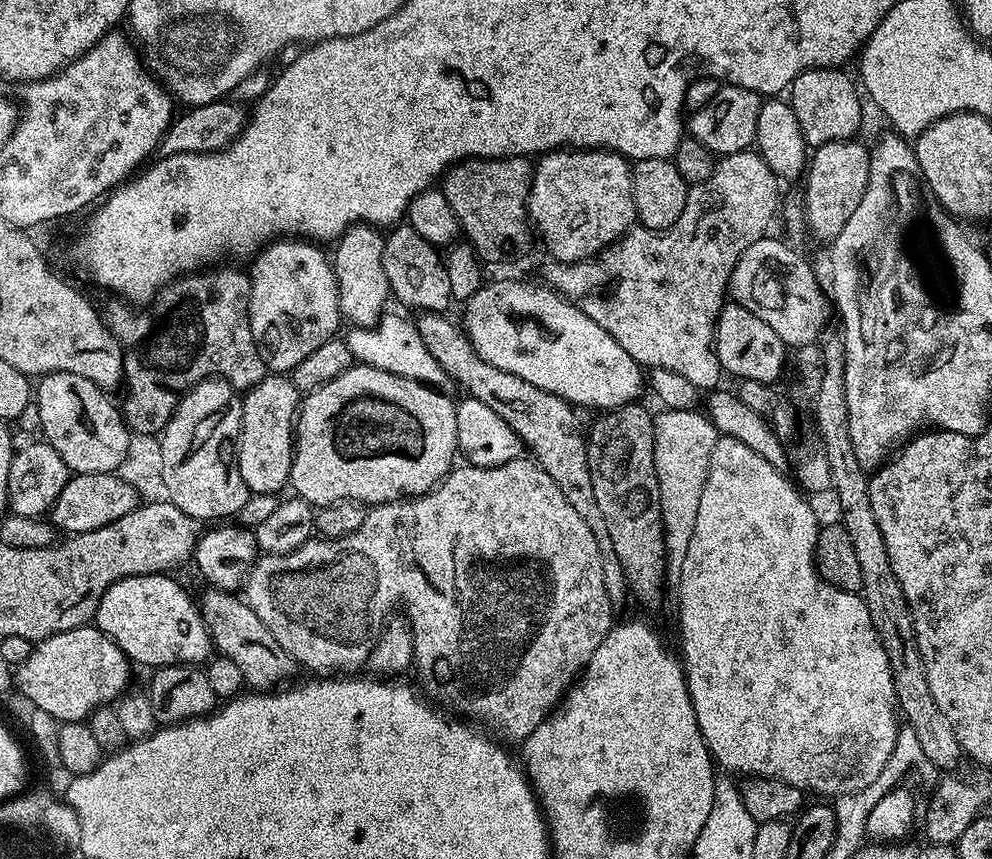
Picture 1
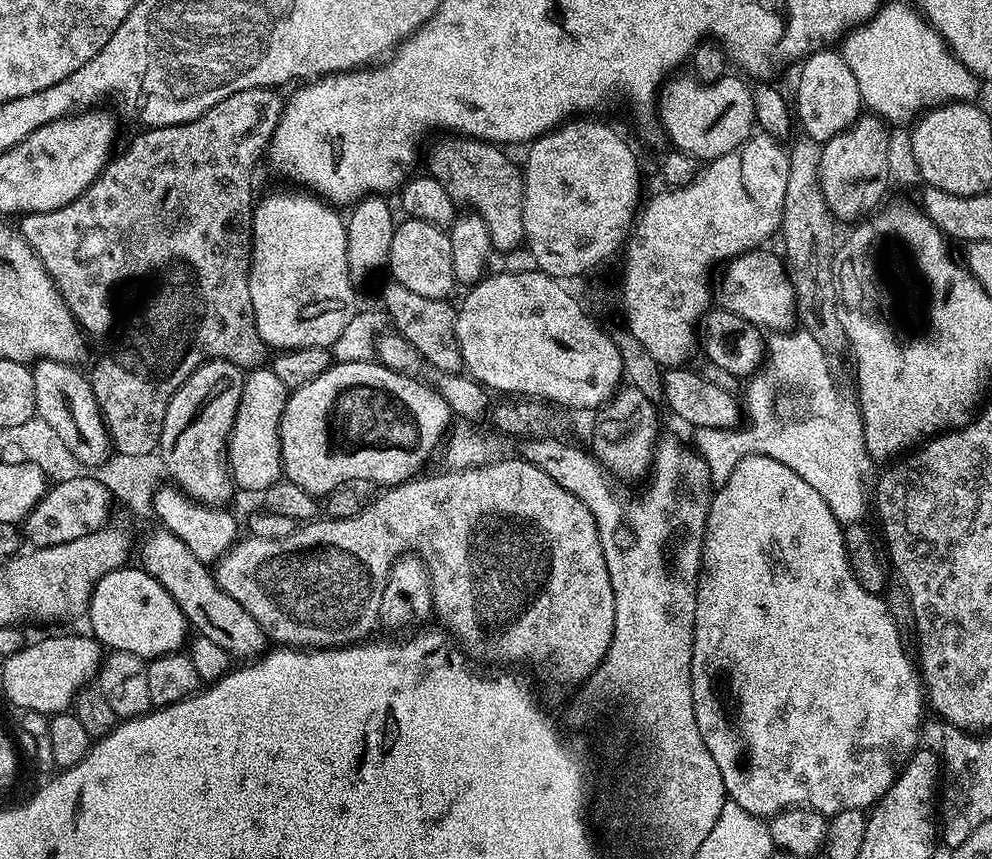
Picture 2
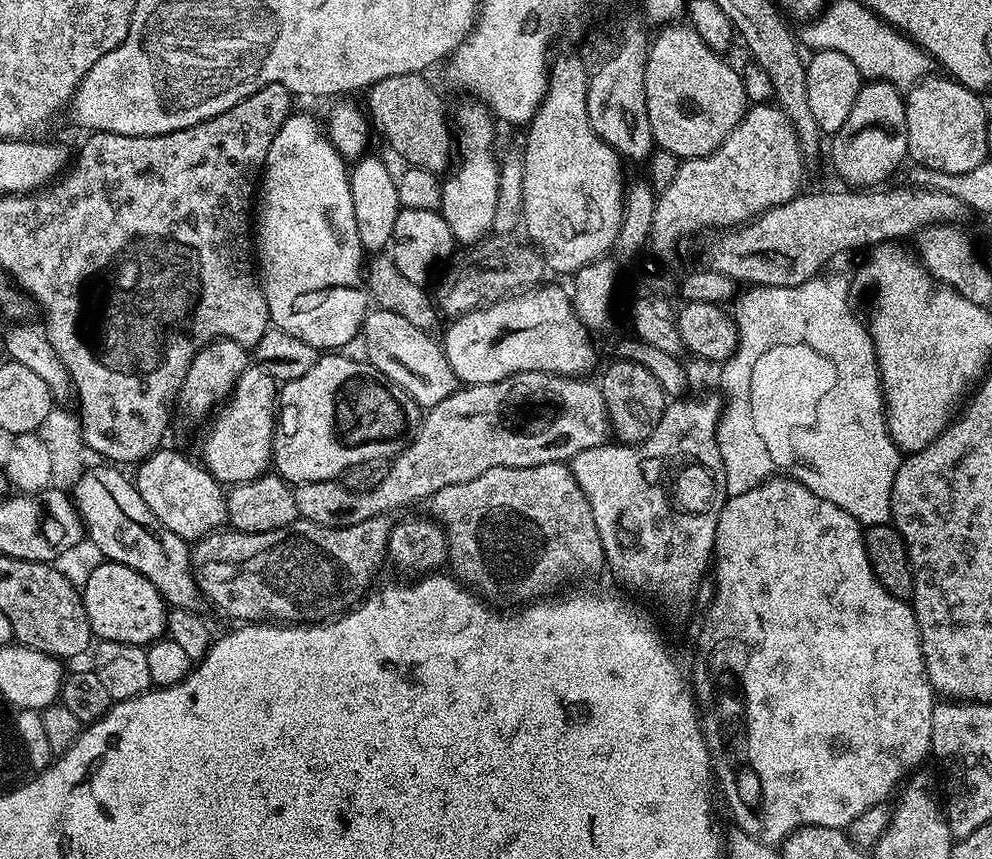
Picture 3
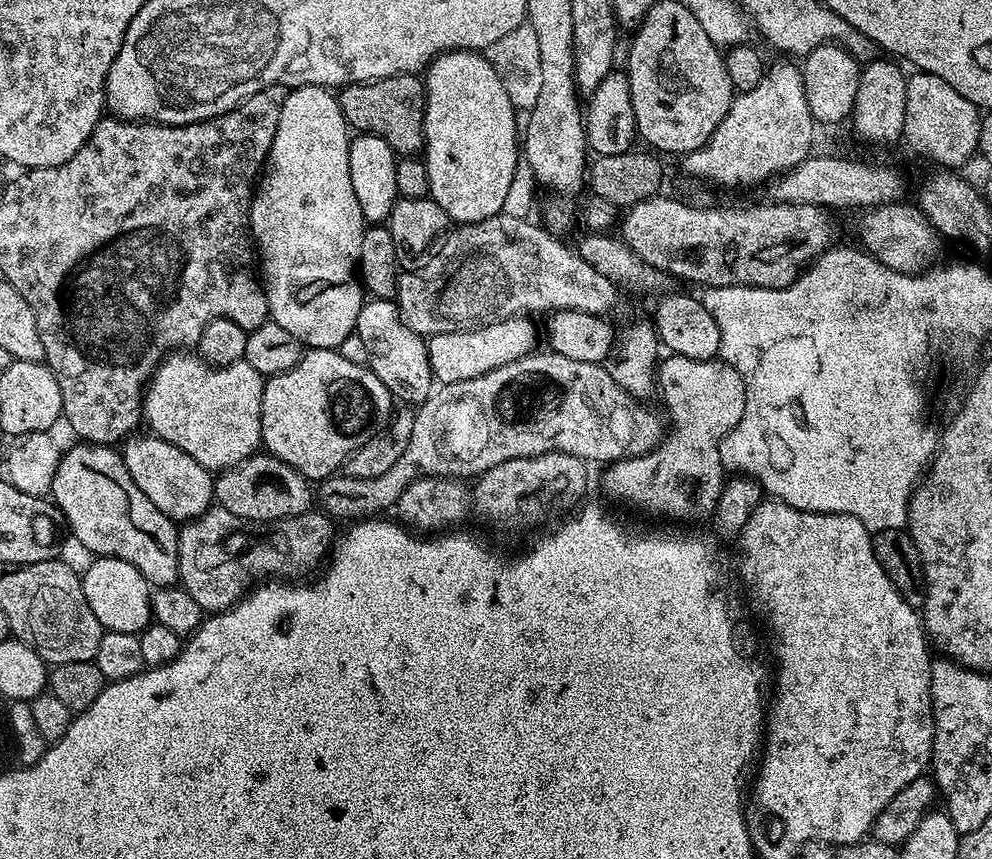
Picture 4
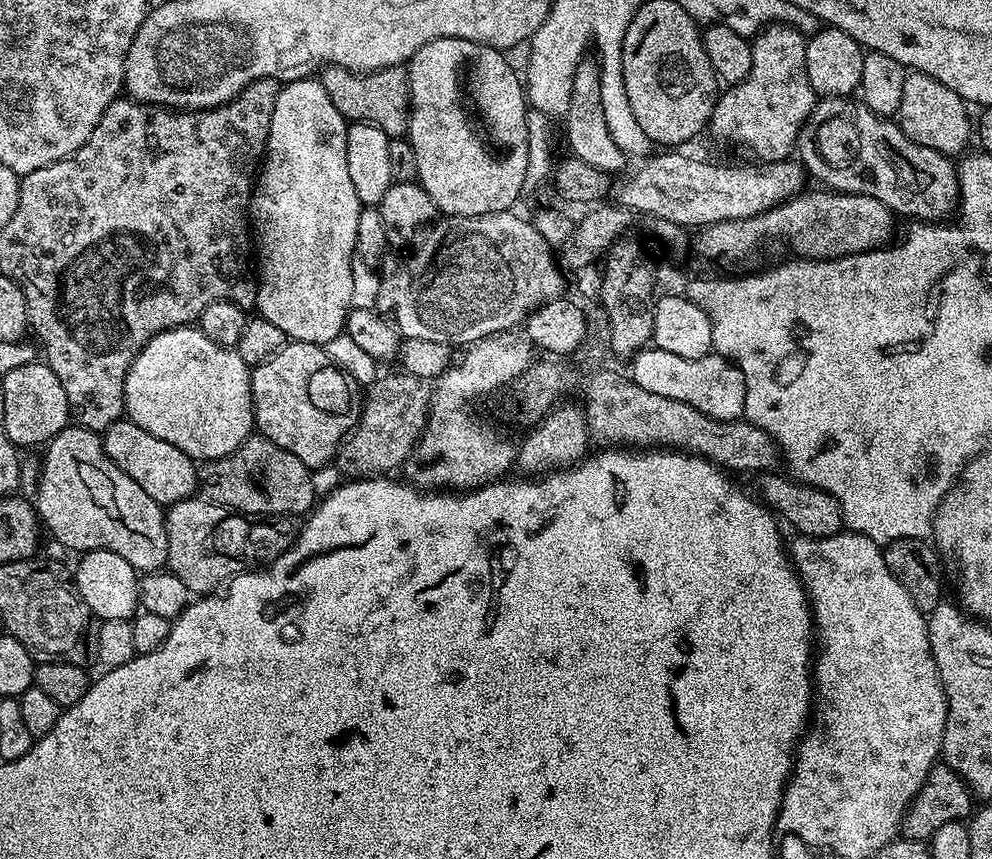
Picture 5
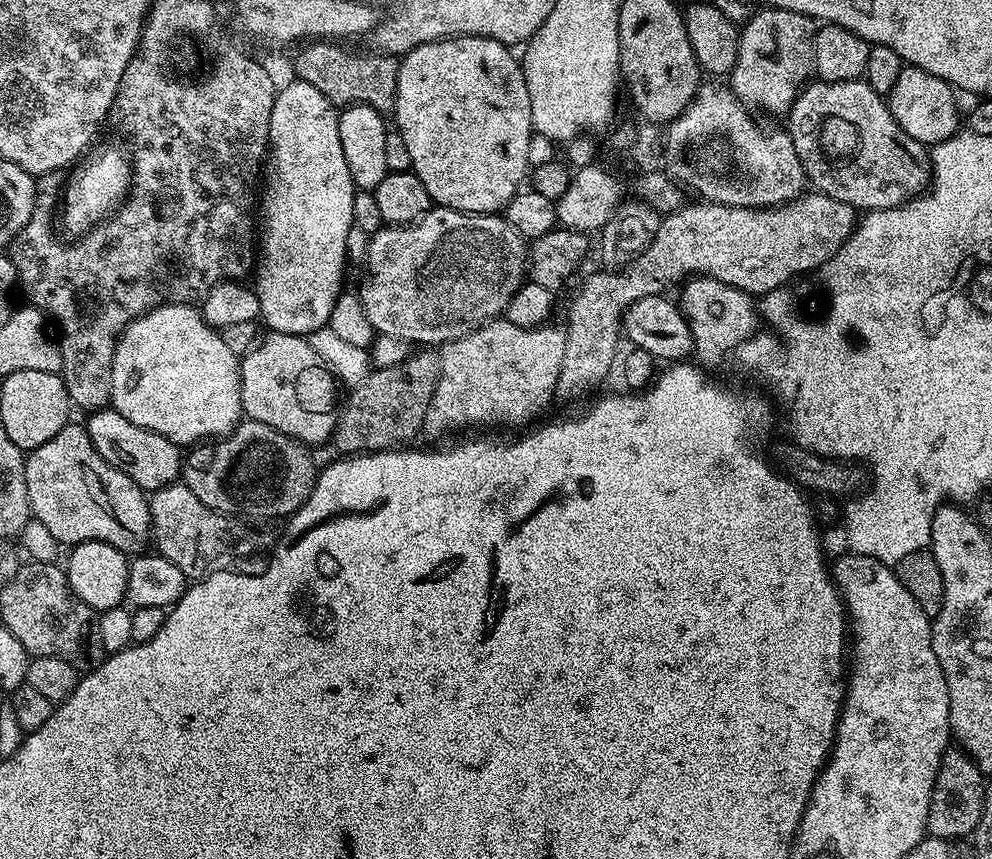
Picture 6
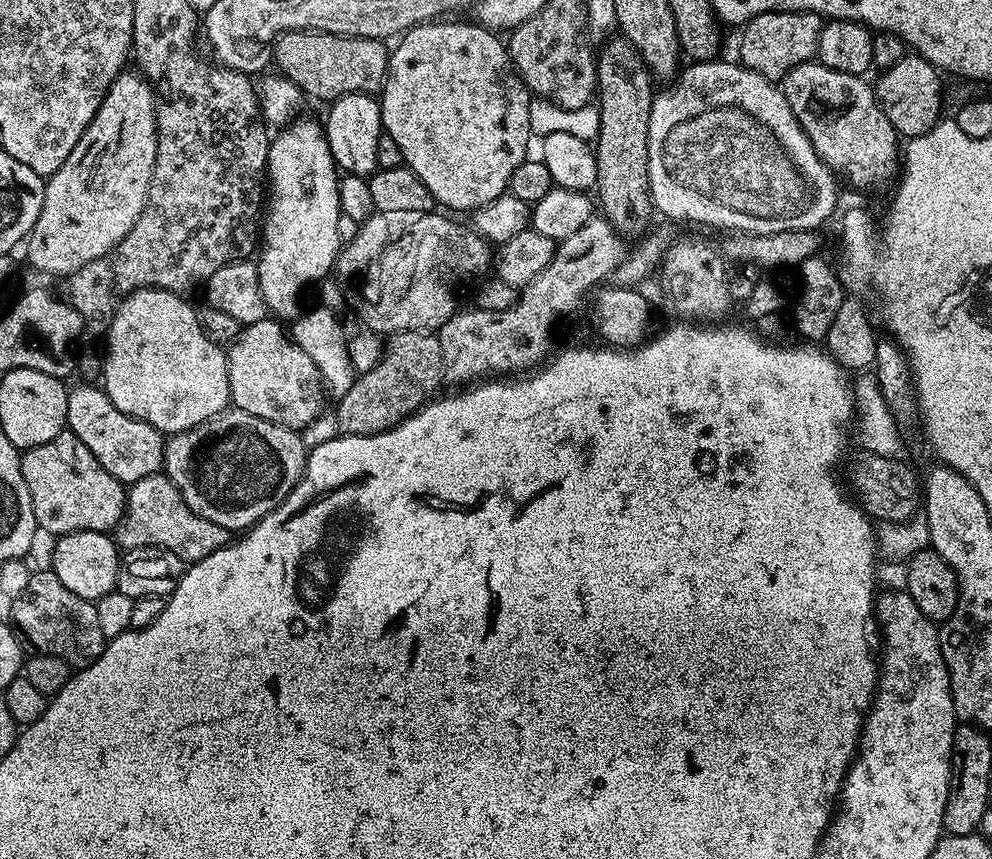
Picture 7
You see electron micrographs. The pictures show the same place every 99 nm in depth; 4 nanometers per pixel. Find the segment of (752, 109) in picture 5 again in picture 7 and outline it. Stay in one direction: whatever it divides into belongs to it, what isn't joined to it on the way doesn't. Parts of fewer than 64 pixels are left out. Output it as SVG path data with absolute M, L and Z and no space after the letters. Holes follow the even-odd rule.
M767 12L758 14L743 25L740 36L739 63L762 74L773 82L779 81L794 66L817 59L818 38L825 21L813 12Z

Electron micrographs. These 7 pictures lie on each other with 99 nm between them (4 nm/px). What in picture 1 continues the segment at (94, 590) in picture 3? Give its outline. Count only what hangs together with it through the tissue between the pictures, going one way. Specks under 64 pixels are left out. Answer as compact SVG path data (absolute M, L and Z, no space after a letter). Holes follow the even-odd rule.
M168 574L154 576L127 576L114 582L102 594L102 602L94 617L95 627L117 644L133 665L145 664L148 670L164 668L168 664L203 665L213 655L214 645L204 620L200 617L200 605L186 589Z

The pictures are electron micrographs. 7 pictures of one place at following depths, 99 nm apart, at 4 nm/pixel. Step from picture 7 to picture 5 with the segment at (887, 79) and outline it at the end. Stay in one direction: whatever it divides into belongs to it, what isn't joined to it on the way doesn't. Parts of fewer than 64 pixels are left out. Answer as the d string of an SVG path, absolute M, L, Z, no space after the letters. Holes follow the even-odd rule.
M909 71L906 86L902 88L902 102L898 113L900 129L914 142L922 146L930 146L930 150L938 150L943 156L955 157L955 152L963 153L968 139L973 139L974 124L968 121L969 105L950 86L942 86L934 78L921 72Z

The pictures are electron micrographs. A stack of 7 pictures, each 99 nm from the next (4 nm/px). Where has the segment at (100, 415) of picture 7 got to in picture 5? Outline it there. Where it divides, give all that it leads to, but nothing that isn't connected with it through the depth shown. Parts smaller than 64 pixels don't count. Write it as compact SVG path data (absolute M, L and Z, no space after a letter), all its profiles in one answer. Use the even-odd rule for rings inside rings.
M127 418L116 420L102 433L102 439L104 452L110 462L130 474L130 478L134 478L134 482L138 482L138 486L142 486L142 490L146 490L146 494L150 494L150 498L154 498L154 502L161 506L171 506L180 500L189 499L197 491L197 461L178 450L178 446L170 446L170 442L162 438L154 438L154 434L142 430L142 426L134 421Z

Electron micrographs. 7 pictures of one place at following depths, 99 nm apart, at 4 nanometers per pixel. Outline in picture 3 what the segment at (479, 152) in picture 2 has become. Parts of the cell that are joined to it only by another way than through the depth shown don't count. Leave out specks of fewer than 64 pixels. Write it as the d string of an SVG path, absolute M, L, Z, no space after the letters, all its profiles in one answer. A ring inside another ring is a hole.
M419 72L382 78L367 89L366 115L371 127L388 139L388 144L401 156L405 165L437 174L449 171L448 155L454 152L450 120L444 117L444 104L432 89L427 75Z

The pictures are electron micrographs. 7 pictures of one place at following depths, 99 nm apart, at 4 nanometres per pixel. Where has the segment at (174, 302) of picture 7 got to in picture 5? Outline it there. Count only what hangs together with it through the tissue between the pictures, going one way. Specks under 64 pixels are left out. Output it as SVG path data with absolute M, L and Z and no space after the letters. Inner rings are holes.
M199 327L171 328L165 332L160 332L154 338L150 338L150 342L146 342L143 350L134 358L134 362L124 379L124 411L127 419L134 421L138 426L142 426L142 430L154 434L154 438L162 438L166 442L170 442L170 446L178 446L178 450L182 450L197 462L217 460L223 456L229 456L234 450L238 450L238 446L242 446L242 442L246 442L254 432L256 412L252 408L252 368L246 362L242 362L239 352L210 342L210 338L206 338L206 334L200 331Z

